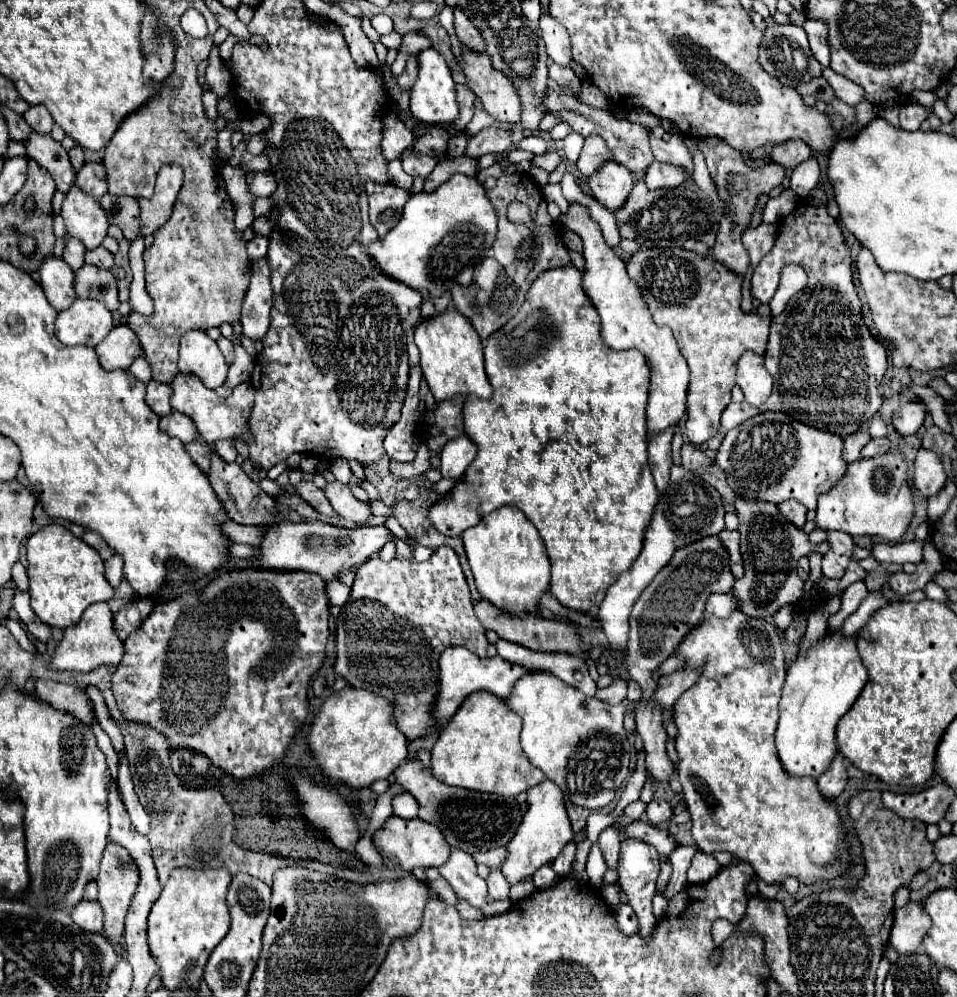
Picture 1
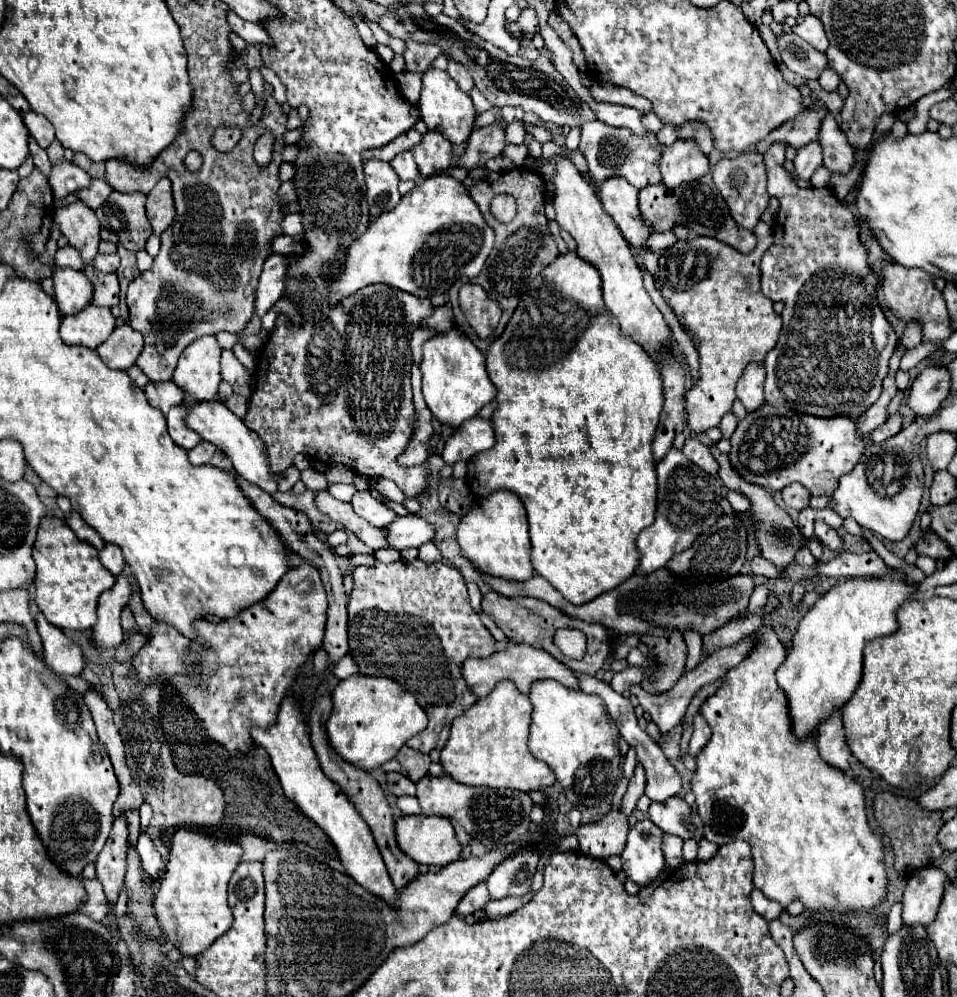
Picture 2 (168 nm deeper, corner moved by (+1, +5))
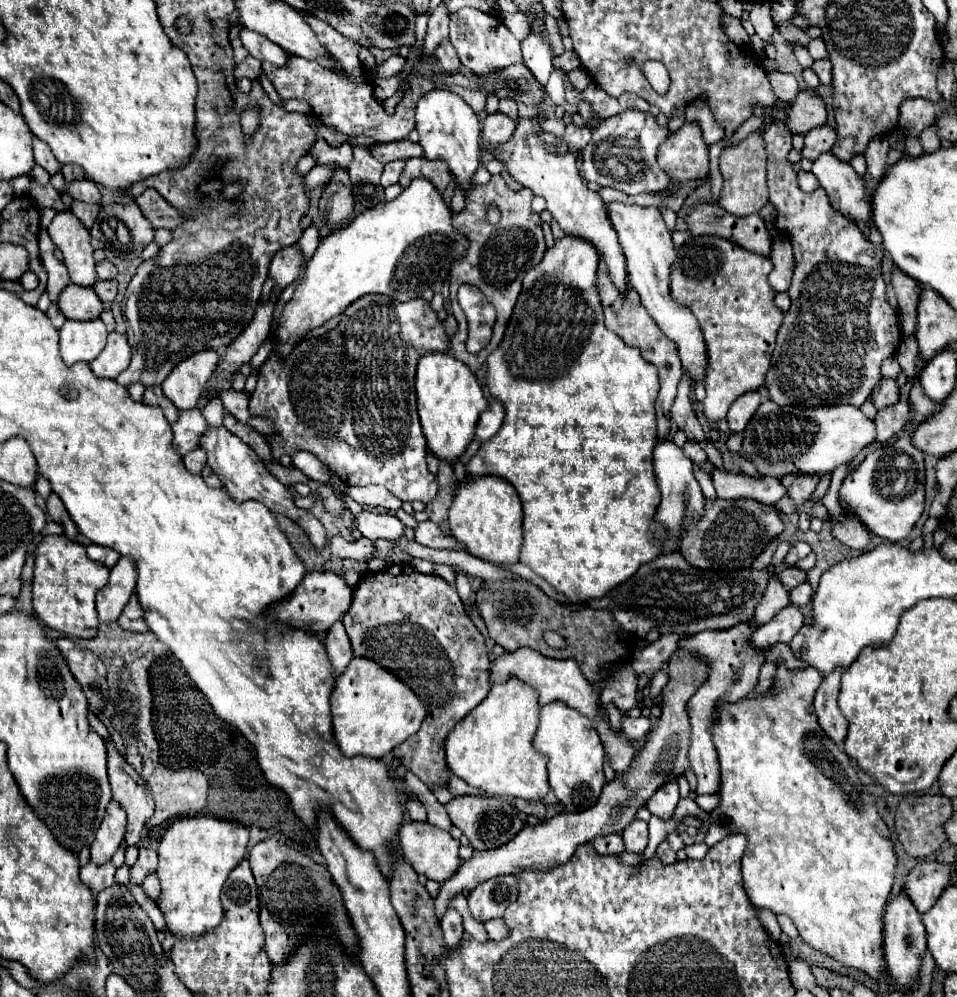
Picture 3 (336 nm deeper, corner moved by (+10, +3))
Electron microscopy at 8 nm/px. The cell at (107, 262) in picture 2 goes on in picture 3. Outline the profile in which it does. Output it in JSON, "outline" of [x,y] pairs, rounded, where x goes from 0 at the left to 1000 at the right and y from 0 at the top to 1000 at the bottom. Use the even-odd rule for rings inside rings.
{"outline":[[[107,261],[100,265],[100,277],[102,281],[117,281],[121,279],[121,267],[115,263],[115,261]]]}

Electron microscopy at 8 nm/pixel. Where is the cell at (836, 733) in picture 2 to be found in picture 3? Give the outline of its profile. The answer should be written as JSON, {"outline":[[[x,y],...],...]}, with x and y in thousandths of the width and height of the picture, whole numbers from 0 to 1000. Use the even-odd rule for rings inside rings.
{"outline":[[[869,674],[869,678],[863,678],[851,698],[851,714],[855,718],[855,724],[863,738],[880,748],[884,734],[886,734],[886,724],[876,712],[876,696],[878,696],[878,676],[880,674]]]}

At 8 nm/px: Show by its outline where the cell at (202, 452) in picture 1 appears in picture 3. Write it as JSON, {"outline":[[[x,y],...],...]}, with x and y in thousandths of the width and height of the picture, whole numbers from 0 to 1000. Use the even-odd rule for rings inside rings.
{"outline":[[[205,449],[205,451],[201,451],[192,457],[192,467],[194,467],[196,473],[207,475],[213,469],[213,465],[215,465],[215,457],[213,457],[211,449]]]}

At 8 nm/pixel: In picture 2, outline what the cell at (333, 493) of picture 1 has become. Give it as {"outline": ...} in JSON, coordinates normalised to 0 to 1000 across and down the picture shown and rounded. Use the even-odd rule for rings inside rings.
{"outline":[[[373,493],[367,502],[367,508],[373,518],[381,520],[388,528],[394,530],[404,530],[415,520],[415,516],[406,508],[394,504],[386,493]]]}

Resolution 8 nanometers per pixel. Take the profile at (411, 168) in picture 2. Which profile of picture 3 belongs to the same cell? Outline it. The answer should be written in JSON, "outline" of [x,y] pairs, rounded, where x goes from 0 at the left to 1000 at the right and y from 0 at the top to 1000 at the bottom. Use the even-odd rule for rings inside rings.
{"outline":[[[414,160],[414,162],[405,162],[401,166],[401,173],[399,173],[399,187],[408,187],[408,185],[414,185],[416,183],[416,177],[422,169],[422,162],[420,160]]]}

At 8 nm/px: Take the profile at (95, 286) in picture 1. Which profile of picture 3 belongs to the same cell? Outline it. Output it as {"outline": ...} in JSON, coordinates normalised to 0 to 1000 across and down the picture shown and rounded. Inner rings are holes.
{"outline":[[[102,281],[96,289],[107,303],[117,303],[121,297],[121,291],[123,291],[123,283],[121,281],[109,281],[109,283]]]}

